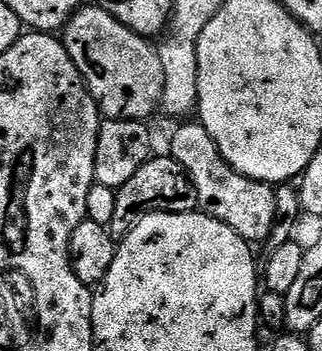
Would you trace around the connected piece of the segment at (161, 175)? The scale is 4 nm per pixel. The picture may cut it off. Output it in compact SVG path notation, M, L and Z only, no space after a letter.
M170 155L152 156L146 161L115 194L117 199L117 211L113 211L113 219L110 223L112 237L122 239L126 237L130 229L138 223L145 215L150 213L193 213L199 209L197 191L193 187L191 177Z

